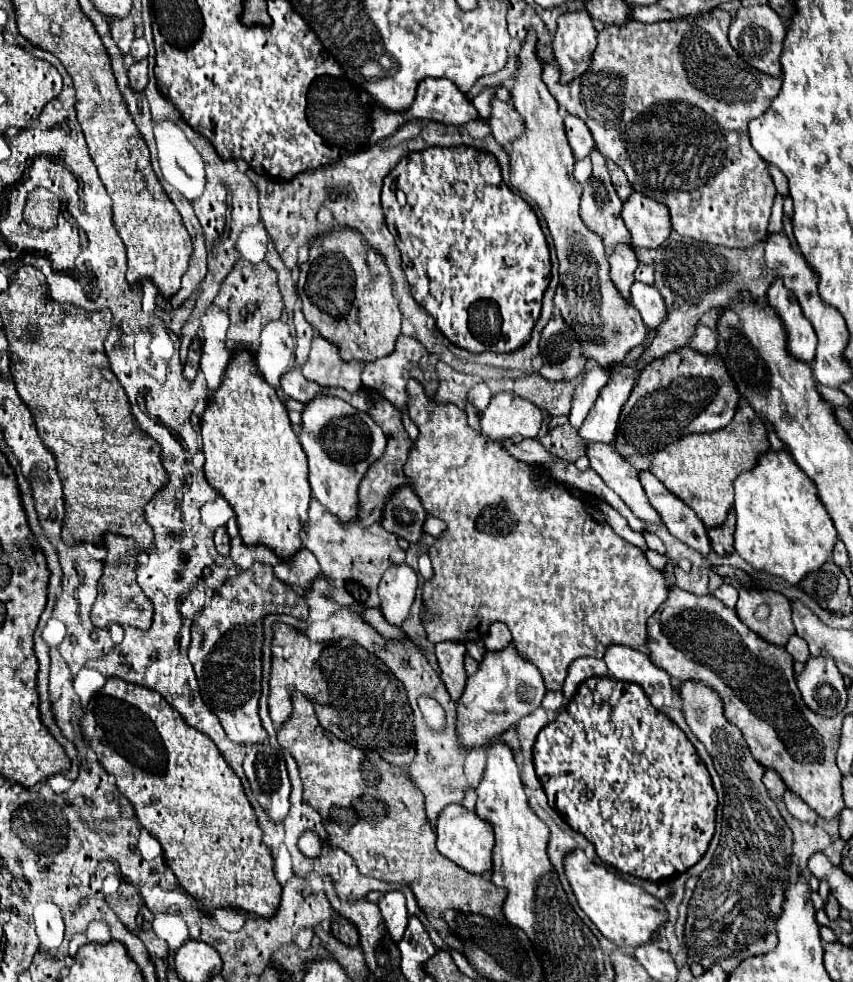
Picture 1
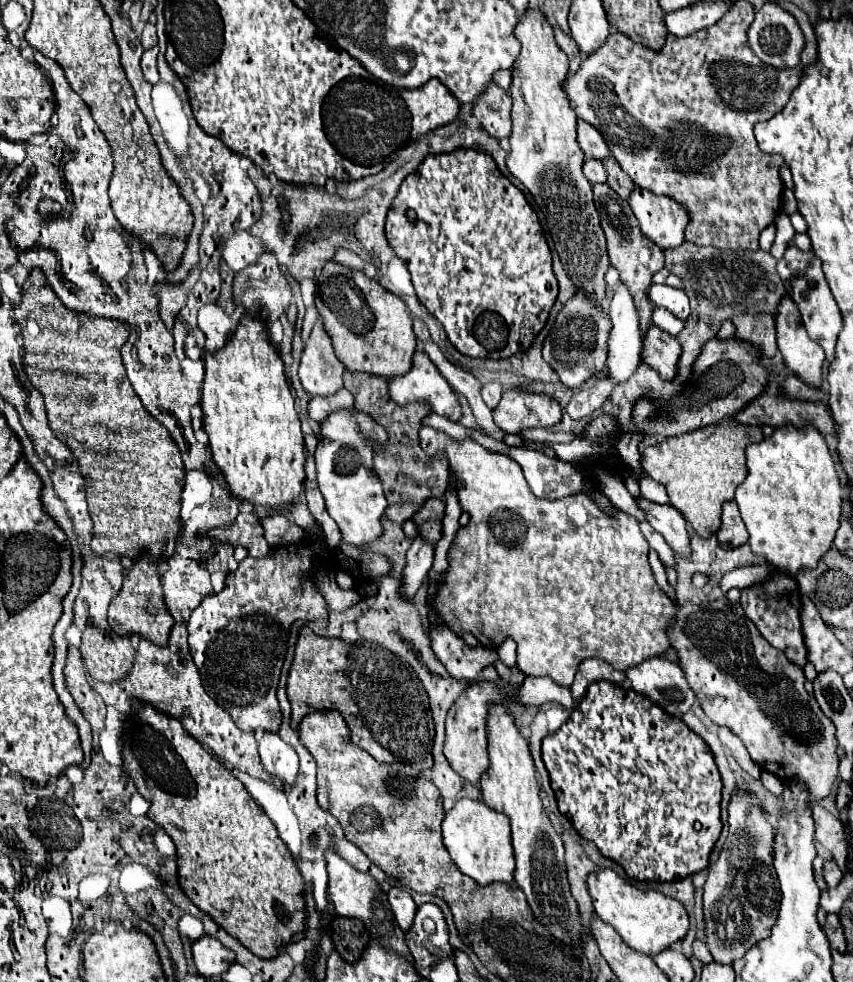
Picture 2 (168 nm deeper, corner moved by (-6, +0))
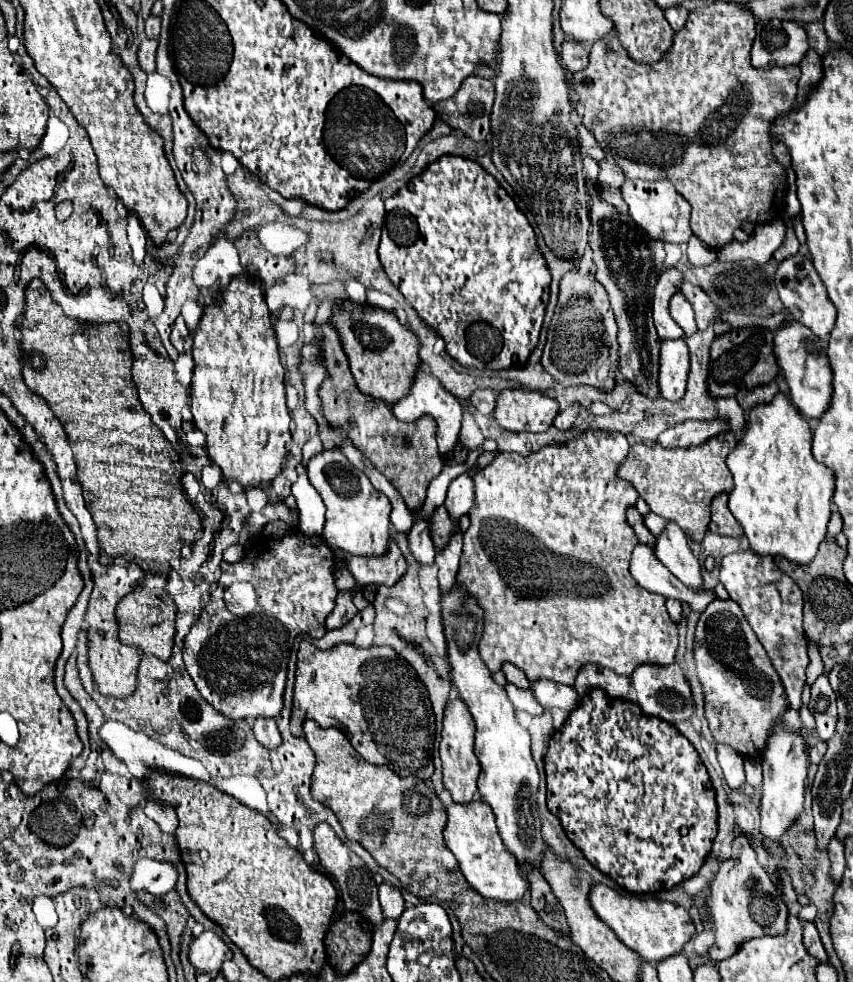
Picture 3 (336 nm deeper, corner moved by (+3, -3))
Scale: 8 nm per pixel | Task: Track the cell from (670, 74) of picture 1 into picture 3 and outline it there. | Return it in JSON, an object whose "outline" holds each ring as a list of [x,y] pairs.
{"outline":[[[716,1],[712,5],[700,7],[696,11],[690,13],[686,25],[682,31],[678,31],[674,35],[674,43],[672,49],[658,61],[658,63],[636,63],[628,57],[628,51],[620,45],[618,37],[604,37],[600,41],[594,43],[592,51],[590,51],[590,65],[578,73],[574,73],[574,91],[580,97],[580,103],[574,105],[576,113],[582,115],[584,125],[596,135],[600,147],[604,147],[604,153],[610,155],[614,159],[614,163],[624,171],[626,179],[642,179],[642,181],[656,181],[656,179],[668,179],[672,181],[672,185],[676,187],[676,191],[692,205],[692,233],[704,241],[708,247],[714,249],[722,249],[728,243],[734,241],[732,233],[736,229],[740,229],[742,221],[750,221],[750,223],[766,223],[772,221],[776,217],[782,215],[784,207],[786,207],[786,169],[776,161],[776,157],[772,155],[772,143],[770,143],[770,129],[772,123],[784,115],[786,111],[790,111],[790,107],[796,101],[796,87],[798,87],[798,79],[800,79],[800,67],[792,65],[792,67],[766,67],[766,69],[756,69],[750,63],[750,47],[752,47],[752,39],[756,37],[756,19],[750,11],[746,11],[742,5],[732,3],[732,1]]]}

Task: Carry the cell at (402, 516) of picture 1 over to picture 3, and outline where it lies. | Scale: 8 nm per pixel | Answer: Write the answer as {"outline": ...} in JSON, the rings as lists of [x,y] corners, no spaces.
{"outline":[[[438,507],[432,515],[432,539],[434,539],[434,545],[438,549],[442,549],[444,545],[448,545],[450,537],[458,531],[458,525],[456,521],[450,519],[446,507]]]}

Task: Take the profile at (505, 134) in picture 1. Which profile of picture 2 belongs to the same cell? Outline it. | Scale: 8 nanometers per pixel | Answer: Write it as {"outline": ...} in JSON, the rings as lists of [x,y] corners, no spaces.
{"outline":[[[495,84],[475,100],[473,114],[481,122],[481,126],[495,136],[497,140],[509,138],[511,132],[511,96]]]}

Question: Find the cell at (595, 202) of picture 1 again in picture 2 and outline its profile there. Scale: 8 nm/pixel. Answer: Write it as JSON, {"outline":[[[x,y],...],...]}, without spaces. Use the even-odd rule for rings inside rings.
{"outline":[[[595,184],[593,186],[593,194],[595,194],[595,204],[597,204],[597,212],[601,218],[601,228],[605,230],[607,236],[607,250],[609,250],[609,262],[613,268],[619,270],[621,280],[627,284],[637,310],[639,310],[639,322],[641,322],[641,332],[645,332],[651,324],[651,312],[653,306],[647,300],[647,288],[651,286],[651,276],[663,268],[663,252],[661,248],[657,248],[649,238],[645,238],[639,230],[639,224],[627,204],[627,200],[623,200],[621,196],[617,196],[617,192],[613,192],[607,184]],[[613,230],[617,230],[617,246],[613,240]]]}

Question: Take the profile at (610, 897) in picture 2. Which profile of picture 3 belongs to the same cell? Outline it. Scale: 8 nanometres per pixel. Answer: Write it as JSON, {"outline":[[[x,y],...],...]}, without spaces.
{"outline":[[[594,885],[590,891],[590,905],[626,947],[630,947],[650,963],[660,963],[666,957],[680,953],[696,933],[690,913],[684,907],[678,907],[668,901],[636,895],[626,897],[606,885]]]}

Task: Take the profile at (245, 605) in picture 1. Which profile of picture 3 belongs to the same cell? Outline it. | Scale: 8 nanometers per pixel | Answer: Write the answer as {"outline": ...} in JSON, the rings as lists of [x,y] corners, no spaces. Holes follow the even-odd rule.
{"outline":[[[290,531],[284,537],[262,537],[246,551],[246,555],[238,563],[222,561],[222,577],[218,581],[216,591],[212,593],[212,601],[202,609],[200,617],[196,619],[196,623],[184,639],[184,665],[190,677],[194,679],[200,695],[214,709],[218,709],[232,721],[254,721],[258,717],[280,715],[284,703],[288,659],[294,639],[302,633],[312,639],[320,639],[326,633],[324,621],[332,613],[338,595],[332,571],[334,553],[328,547],[328,543],[324,543],[324,537],[306,537],[300,531]],[[234,581],[248,581],[254,585],[258,595],[258,607],[252,615],[236,617],[226,609],[222,595]]]}

